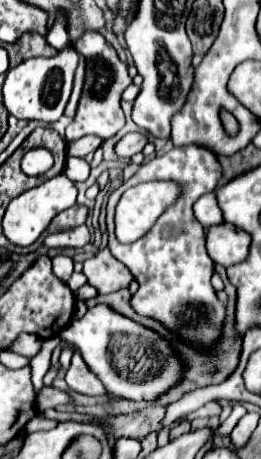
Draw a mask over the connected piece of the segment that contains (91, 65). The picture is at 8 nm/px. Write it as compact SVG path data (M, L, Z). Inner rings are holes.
M86 30L76 41L76 51L86 57L86 81L78 103L78 113L74 121L66 127L66 139L74 141L82 135L98 135L102 139L114 137L124 127L124 113L120 107L122 91L132 83L126 65L118 59L114 47L96 30Z

